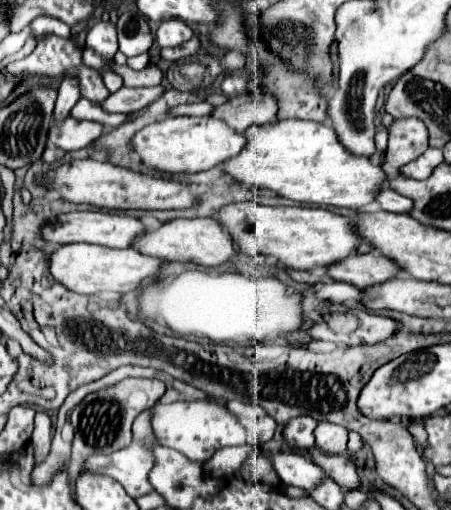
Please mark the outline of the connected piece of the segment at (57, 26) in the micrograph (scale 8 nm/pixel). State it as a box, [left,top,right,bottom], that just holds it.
[28,16,72,38]

